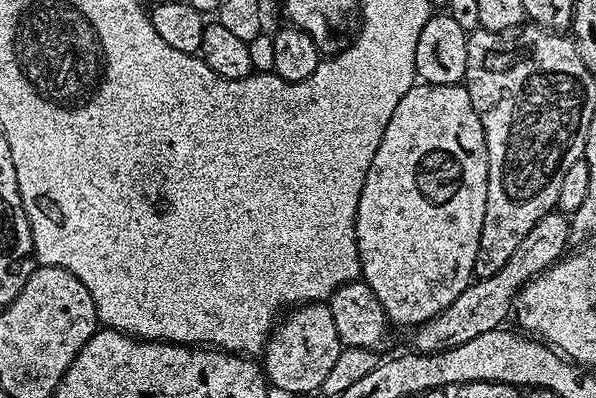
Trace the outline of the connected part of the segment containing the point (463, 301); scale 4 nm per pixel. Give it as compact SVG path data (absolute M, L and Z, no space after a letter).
M559 210L550 211L542 218L538 218L534 230L530 230L530 234L526 234L526 238L522 238L522 242L518 242L518 250L514 250L514 254L510 254L510 262L506 262L506 266L502 266L502 270L498 270L498 274L486 276L468 284L466 290L462 290L462 294L458 294L458 298L454 298L454 302L450 302L450 306L446 310L442 310L425 324L419 325L420 337L417 338L415 347L421 352L444 352L448 348L462 346L462 342L470 342L470 338L478 338L478 334L486 334L486 330L501 327L507 316L509 319L514 308L514 301L521 289L569 251L571 234L572 225L569 217Z

